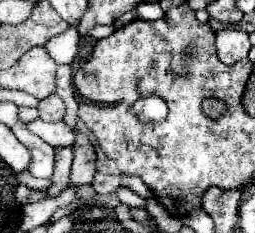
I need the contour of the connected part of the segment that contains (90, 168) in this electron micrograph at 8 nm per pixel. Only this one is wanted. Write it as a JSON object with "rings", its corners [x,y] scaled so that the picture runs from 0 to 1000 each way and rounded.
{"rings":[[[302,575],[286,618],[286,712],[278,712],[278,781],[286,790],[357,790],[373,755],[373,635],[333,575]]]}

